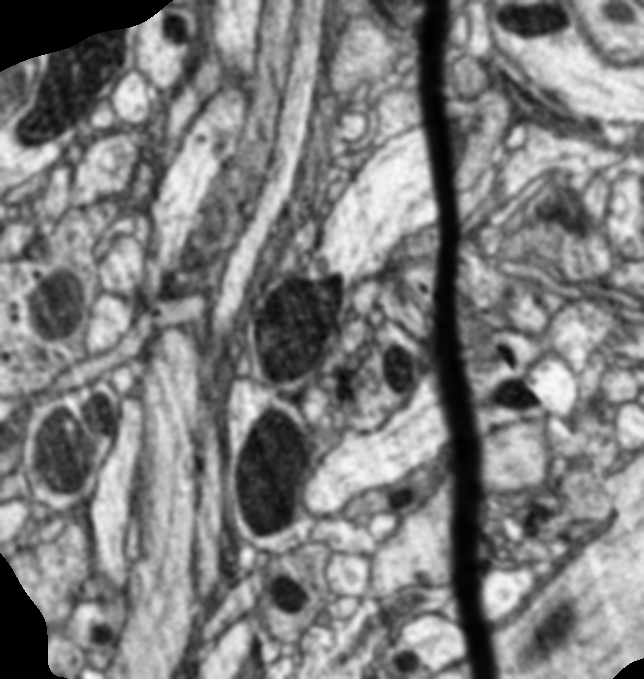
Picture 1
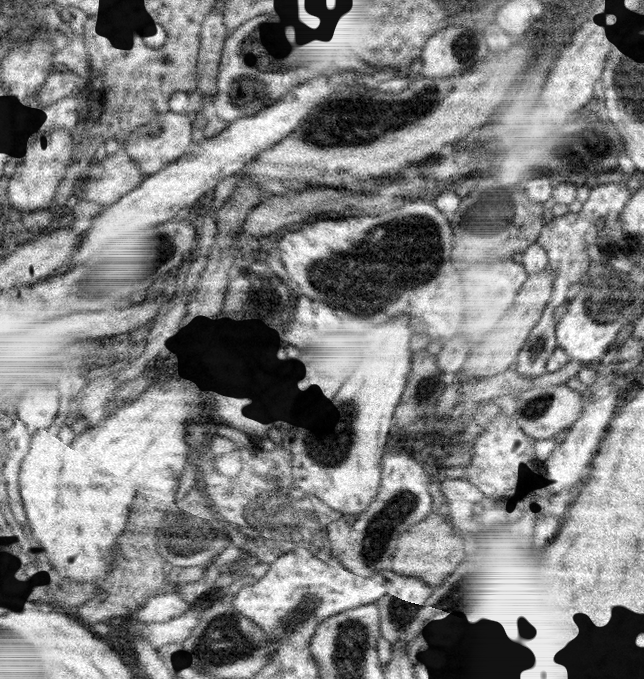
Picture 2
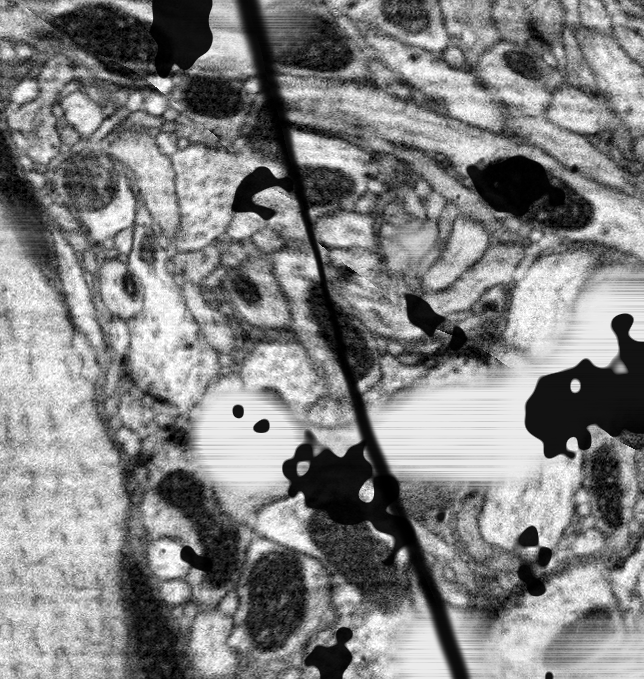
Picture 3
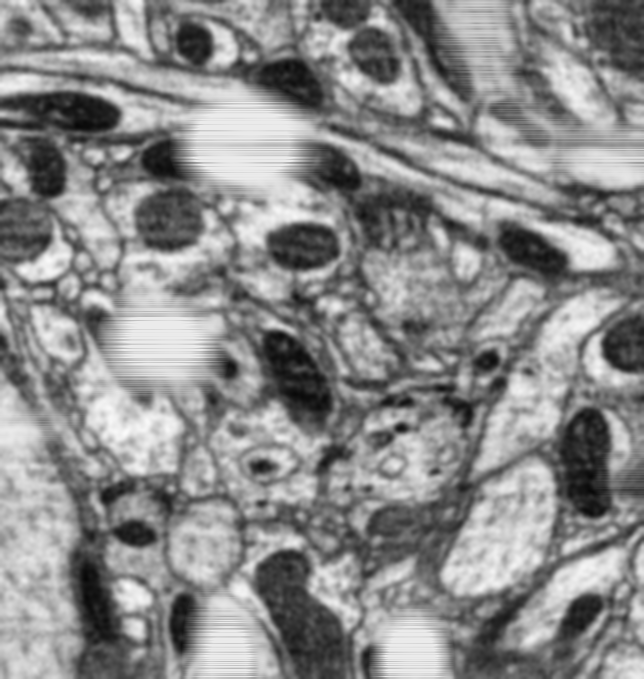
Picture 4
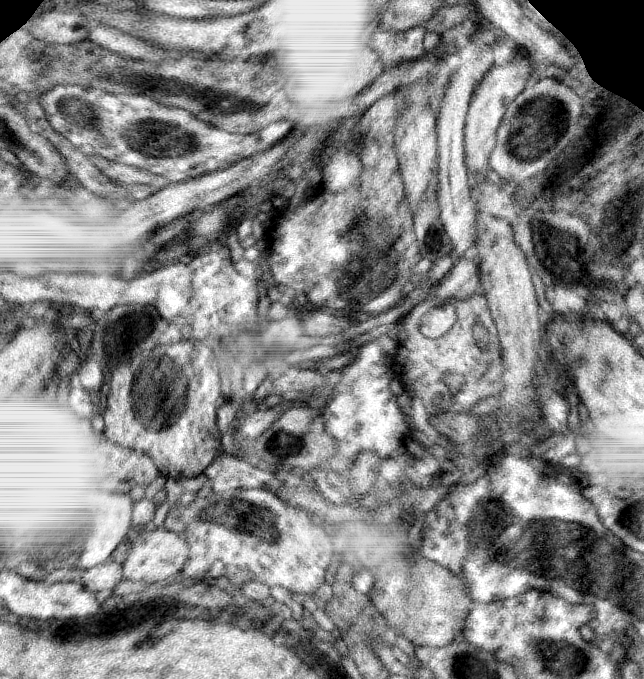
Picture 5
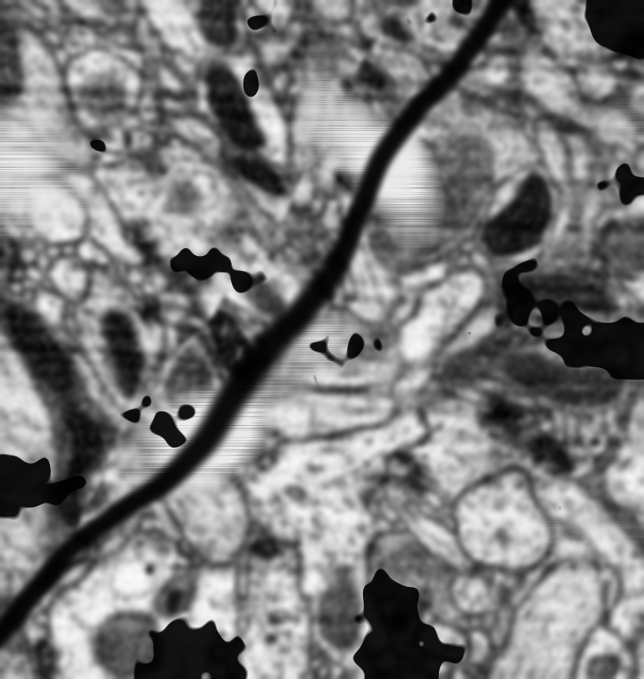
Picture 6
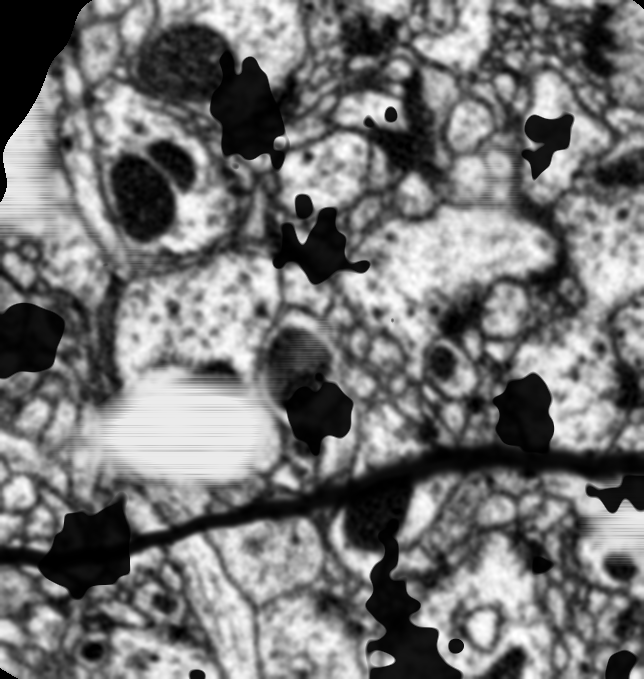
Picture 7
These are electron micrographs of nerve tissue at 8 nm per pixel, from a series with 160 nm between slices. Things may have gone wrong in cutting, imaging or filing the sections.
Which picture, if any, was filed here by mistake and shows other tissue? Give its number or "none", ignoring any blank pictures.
7

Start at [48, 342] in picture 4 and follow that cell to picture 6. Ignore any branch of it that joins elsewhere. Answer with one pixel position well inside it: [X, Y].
[69, 277]

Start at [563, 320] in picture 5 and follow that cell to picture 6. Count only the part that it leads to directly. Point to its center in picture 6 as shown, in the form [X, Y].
[497, 524]

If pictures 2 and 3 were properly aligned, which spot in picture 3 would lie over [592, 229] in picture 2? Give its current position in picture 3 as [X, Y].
[117, 123]

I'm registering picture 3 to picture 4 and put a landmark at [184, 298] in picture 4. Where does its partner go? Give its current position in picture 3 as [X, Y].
[225, 247]

